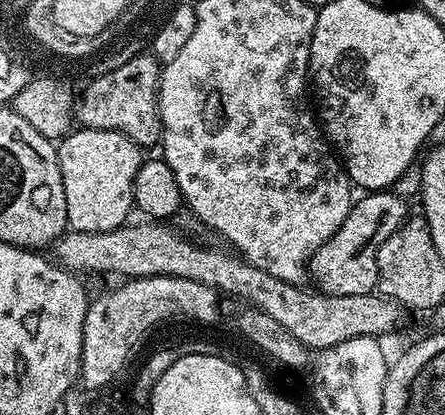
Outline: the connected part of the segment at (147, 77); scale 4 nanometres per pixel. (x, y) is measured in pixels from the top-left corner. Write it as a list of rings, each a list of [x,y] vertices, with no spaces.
[[[141,53],[111,71],[98,73],[98,83],[87,88],[83,100],[83,118],[94,123],[92,129],[127,135],[143,149],[157,148],[162,138],[162,118],[158,112],[160,64],[153,54]]]

